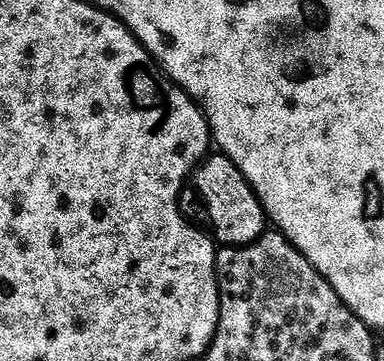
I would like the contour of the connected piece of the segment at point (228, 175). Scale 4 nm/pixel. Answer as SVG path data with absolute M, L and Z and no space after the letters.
M216 152L205 157L195 171L195 182L196 190L208 209L208 218L212 221L211 233L221 247L249 246L266 233L264 206L252 191L252 185L246 180L246 176L242 176L239 168L225 154Z

